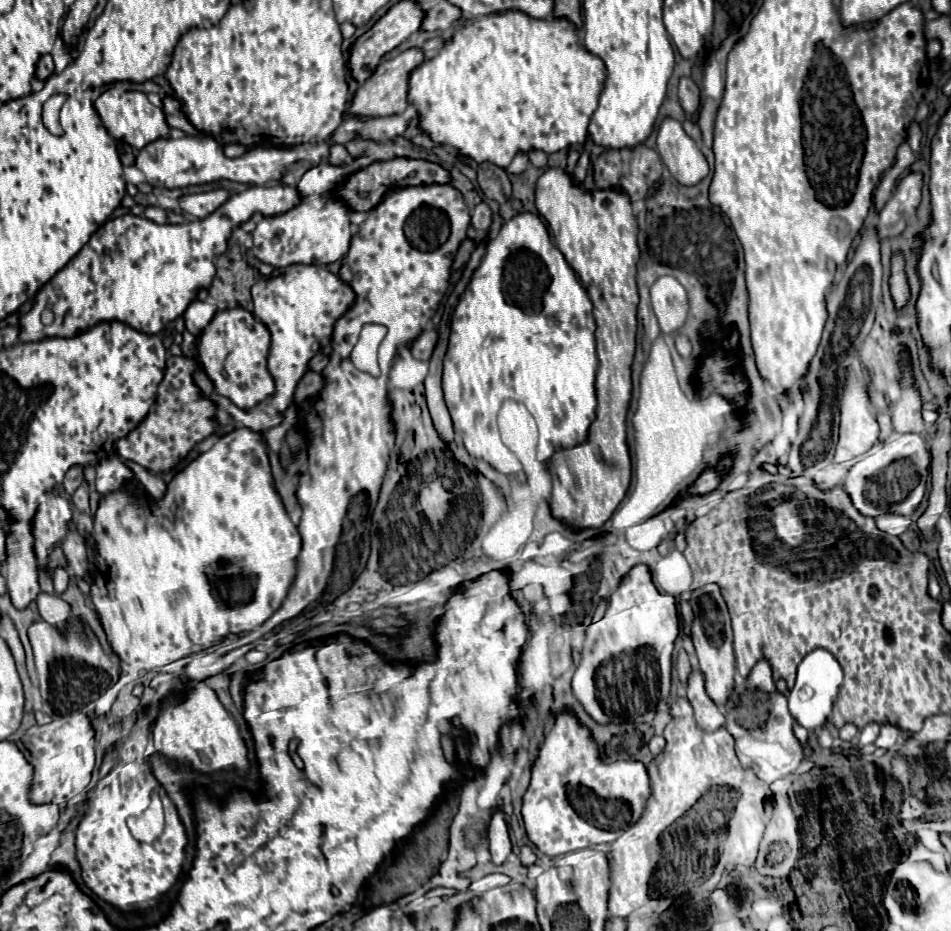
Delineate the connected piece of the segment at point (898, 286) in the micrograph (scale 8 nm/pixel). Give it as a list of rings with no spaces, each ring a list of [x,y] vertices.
[[[896,253],[892,257],[892,277],[890,277],[890,295],[896,303],[896,307],[904,307],[910,291],[908,291],[908,281],[906,281],[906,273],[904,273],[904,259],[900,253]]]

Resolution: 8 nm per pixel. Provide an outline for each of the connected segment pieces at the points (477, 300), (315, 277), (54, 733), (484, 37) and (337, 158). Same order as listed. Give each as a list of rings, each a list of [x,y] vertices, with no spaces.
[[[520,213],[516,217],[512,217],[510,221],[506,221],[500,229],[500,233],[488,241],[486,247],[486,255],[480,263],[480,267],[474,271],[464,295],[460,297],[460,303],[454,309],[452,315],[452,331],[450,331],[450,343],[448,343],[448,351],[444,357],[444,373],[442,373],[442,389],[444,389],[444,399],[452,417],[454,427],[460,431],[462,441],[468,449],[468,453],[472,457],[484,459],[488,461],[496,471],[504,473],[504,475],[518,475],[522,477],[522,463],[518,461],[518,457],[514,457],[514,453],[504,447],[500,433],[498,433],[498,425],[496,425],[496,415],[500,411],[500,405],[506,399],[516,399],[520,403],[524,403],[528,407],[528,411],[534,417],[535,423],[538,423],[538,461],[548,461],[552,457],[552,453],[556,453],[556,449],[562,447],[572,447],[576,445],[576,441],[586,441],[588,437],[588,425],[594,421],[596,417],[596,393],[594,393],[594,377],[596,377],[596,367],[598,367],[598,359],[596,359],[596,343],[594,343],[594,317],[592,317],[592,303],[590,297],[586,295],[582,283],[578,281],[576,273],[572,271],[572,267],[566,263],[564,255],[550,243],[550,235],[546,225],[540,221],[538,215],[532,213]]]
[[[290,265],[274,269],[270,275],[260,277],[252,285],[254,315],[268,327],[272,335],[268,371],[276,383],[276,391],[270,397],[270,407],[284,413],[292,403],[294,389],[302,375],[308,371],[308,361],[320,347],[330,345],[334,323],[348,311],[354,301],[354,293],[338,275],[332,275],[320,265]]]
[[[80,710],[66,715],[55,715],[48,725],[30,727],[22,739],[22,751],[34,767],[30,785],[30,803],[66,803],[74,795],[82,793],[94,771],[94,727],[86,713]]]
[[[504,11],[504,13],[490,13],[490,15],[484,15],[478,19],[462,19],[456,33],[444,43],[444,47],[438,51],[438,55],[420,63],[410,73],[408,103],[412,107],[416,107],[416,113],[420,119],[420,123],[418,123],[420,131],[424,131],[434,143],[452,147],[454,151],[458,151],[458,155],[470,157],[476,163],[484,163],[484,161],[492,163],[492,153],[502,161],[512,161],[516,153],[528,153],[532,149],[540,149],[544,153],[556,153],[556,151],[562,151],[574,143],[584,143],[586,135],[588,135],[588,121],[590,121],[592,113],[596,111],[604,81],[606,81],[606,67],[604,67],[602,59],[592,55],[590,51],[586,51],[584,45],[580,45],[580,35],[578,35],[578,29],[574,27],[572,21],[568,21],[566,17],[534,19],[522,11]]]
[[[334,145],[332,151],[330,151],[330,157],[328,157],[328,163],[330,165],[346,165],[348,163],[348,151],[344,145]]]

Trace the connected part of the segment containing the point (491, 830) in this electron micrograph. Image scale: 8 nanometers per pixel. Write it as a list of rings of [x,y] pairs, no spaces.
[[[496,811],[490,817],[490,823],[488,823],[488,847],[490,847],[492,861],[496,865],[502,865],[508,859],[508,855],[512,853],[512,843],[510,843],[510,837],[508,837],[508,827],[506,827],[502,811]]]

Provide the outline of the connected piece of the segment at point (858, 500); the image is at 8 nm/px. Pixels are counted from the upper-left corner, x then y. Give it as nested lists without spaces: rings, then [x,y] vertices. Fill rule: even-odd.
[[[916,433],[898,435],[894,441],[886,443],[878,453],[860,459],[848,471],[844,479],[844,489],[852,505],[862,515],[878,517],[880,511],[896,515],[912,515],[924,497],[928,467],[930,467],[930,453],[926,451],[926,437]]]

